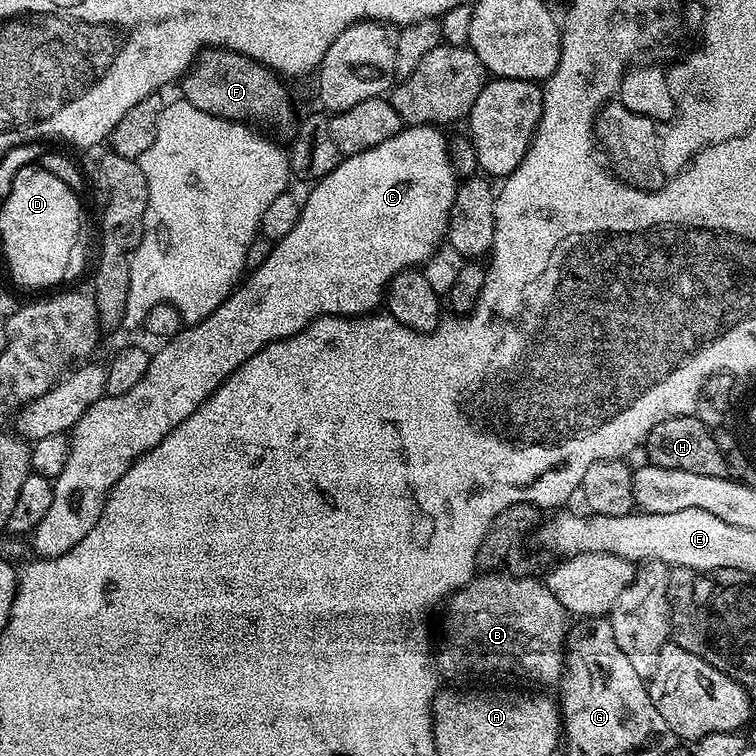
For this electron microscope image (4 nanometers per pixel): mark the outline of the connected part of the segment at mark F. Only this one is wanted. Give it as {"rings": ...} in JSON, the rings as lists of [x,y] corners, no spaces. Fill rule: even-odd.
{"rings":[[[203,48],[196,56],[192,67],[180,77],[178,87],[180,87],[179,95],[187,104],[198,106],[198,110],[206,110],[206,114],[214,114],[223,120],[251,122],[256,126],[264,126],[260,125],[264,123],[291,125],[292,100],[279,80],[281,79],[271,69],[256,63],[241,52],[230,52],[226,48]]]}

